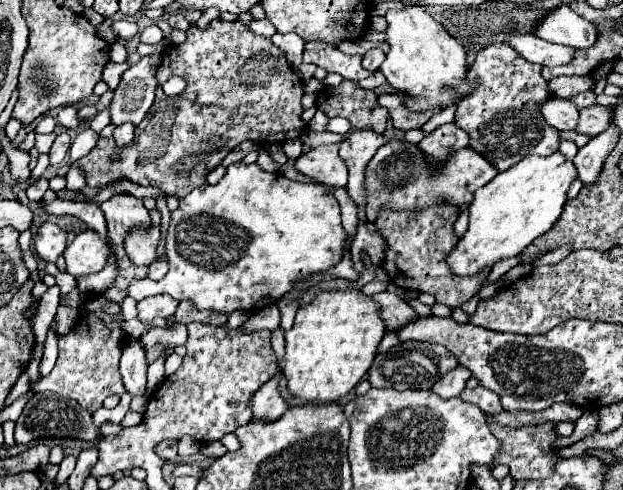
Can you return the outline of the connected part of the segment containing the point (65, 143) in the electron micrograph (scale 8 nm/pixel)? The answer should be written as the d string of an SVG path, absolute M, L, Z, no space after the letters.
M60 133L56 137L56 141L54 141L52 149L50 149L50 165L52 167L58 167L64 161L64 157L66 157L66 153L70 149L70 143L72 143L72 139L70 139L68 133Z

